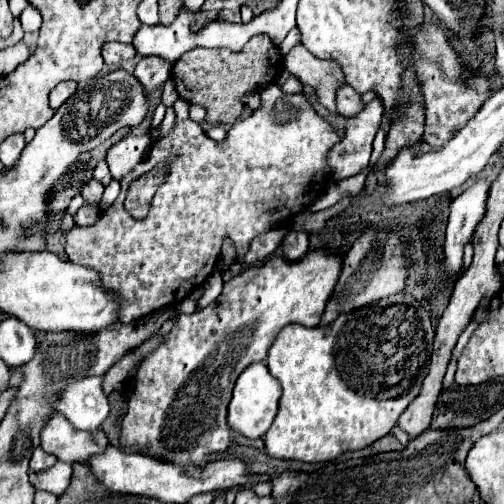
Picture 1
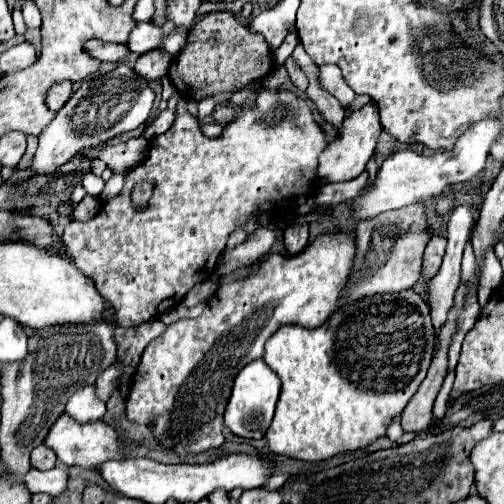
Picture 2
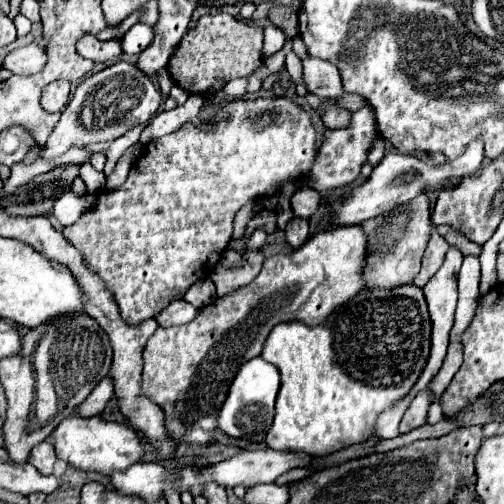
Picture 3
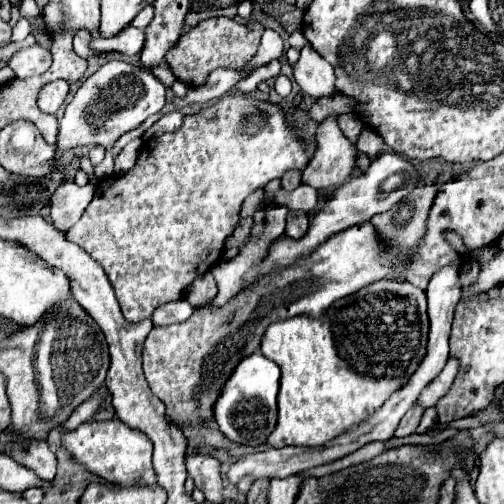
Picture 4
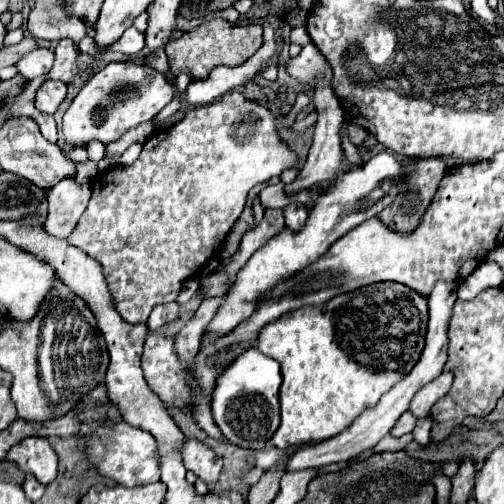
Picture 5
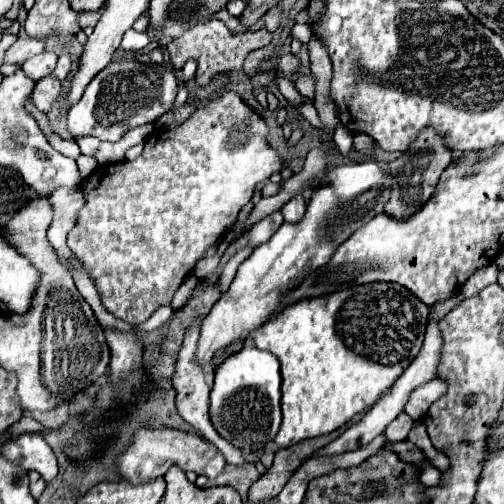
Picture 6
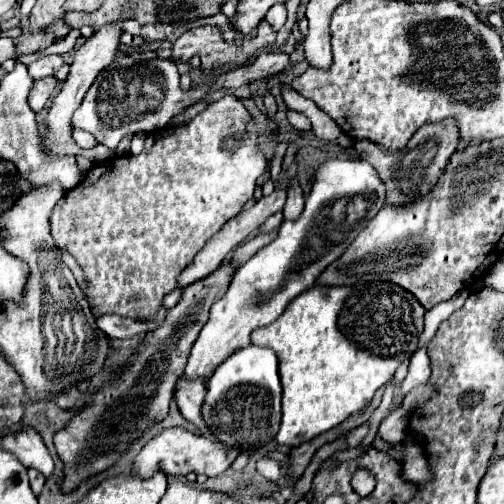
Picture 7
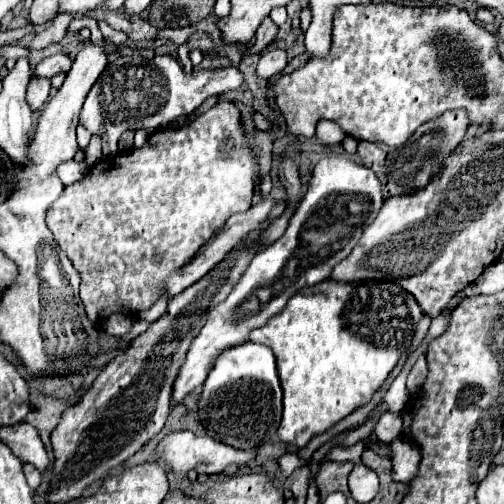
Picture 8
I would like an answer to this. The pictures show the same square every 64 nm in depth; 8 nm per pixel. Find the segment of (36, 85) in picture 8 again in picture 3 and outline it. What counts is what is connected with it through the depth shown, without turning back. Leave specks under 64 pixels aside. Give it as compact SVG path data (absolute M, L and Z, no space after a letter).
M56 80L50 82L44 90L42 90L42 98L40 104L46 112L60 112L70 96L70 82L66 80Z

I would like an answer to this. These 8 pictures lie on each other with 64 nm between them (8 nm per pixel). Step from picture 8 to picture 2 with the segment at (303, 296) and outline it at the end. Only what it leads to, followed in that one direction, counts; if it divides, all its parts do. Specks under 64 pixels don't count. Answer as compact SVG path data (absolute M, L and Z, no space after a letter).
M404 290L400 294L396 294L392 300L386 300L384 296L368 296L368 298L360 298L344 308L338 308L320 328L300 328L298 324L286 324L280 326L266 342L266 350L264 350L264 362L268 366L272 366L272 370L280 376L282 380L282 392L276 404L276 414L274 420L266 432L266 442L272 454L278 456L288 456L288 458L298 458L298 460L308 460L308 462L320 462L326 458L332 458L334 454L340 452L348 452L348 450L358 450L368 446L370 442L374 442L376 438L384 436L386 432L386 422L392 420L392 416L398 416L404 406L408 404L408 400L416 394L416 388L422 384L422 380L426 378L426 370L430 366L432 360L432 352L434 352L434 326L430 322L430 308L424 302L424 298L416 292L416 290Z

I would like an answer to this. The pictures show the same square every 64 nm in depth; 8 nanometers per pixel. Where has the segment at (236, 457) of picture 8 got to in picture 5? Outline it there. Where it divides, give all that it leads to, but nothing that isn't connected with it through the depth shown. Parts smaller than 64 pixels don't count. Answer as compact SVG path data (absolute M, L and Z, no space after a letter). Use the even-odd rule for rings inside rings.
M126 422L100 426L94 432L94 436L86 442L86 450L90 460L96 464L98 472L106 478L116 480L118 484L140 486L160 480L160 454L158 454L156 438L142 428L134 428ZM184 438L180 452L186 470L192 470L210 488L214 488L218 482L218 474L222 470L222 458L210 446L206 446L196 438Z

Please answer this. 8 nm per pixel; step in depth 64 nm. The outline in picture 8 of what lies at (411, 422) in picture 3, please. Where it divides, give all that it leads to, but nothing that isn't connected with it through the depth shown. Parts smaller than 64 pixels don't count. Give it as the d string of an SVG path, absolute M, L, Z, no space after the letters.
M384 412L374 428L374 436L380 440L380 442L386 442L390 444L392 440L400 438L402 434L402 418L400 414L392 414L392 412Z

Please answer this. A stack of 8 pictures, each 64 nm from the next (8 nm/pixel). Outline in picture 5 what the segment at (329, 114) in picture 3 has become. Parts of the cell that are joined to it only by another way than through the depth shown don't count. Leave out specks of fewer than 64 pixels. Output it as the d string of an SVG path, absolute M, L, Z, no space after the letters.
M346 124L346 128L348 128L348 136L350 136L352 144L356 144L356 146L362 146L364 140L368 138L368 132L356 124Z

